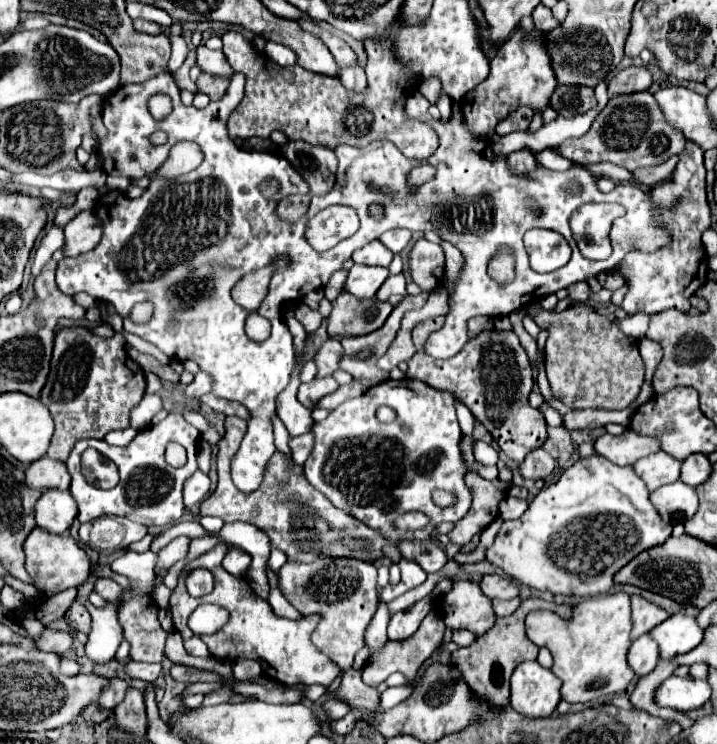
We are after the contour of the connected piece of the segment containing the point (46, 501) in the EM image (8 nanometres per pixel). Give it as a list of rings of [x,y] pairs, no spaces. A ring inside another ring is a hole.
[[[49,490],[35,504],[35,522],[49,534],[63,534],[77,516],[77,504],[65,490]]]

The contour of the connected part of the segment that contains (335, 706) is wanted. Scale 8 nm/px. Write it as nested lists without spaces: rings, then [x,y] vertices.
[[[331,698],[331,700],[325,700],[323,702],[323,710],[325,710],[325,714],[329,716],[329,718],[333,718],[333,720],[339,720],[339,718],[343,718],[347,712],[349,712],[349,706],[343,702],[339,702],[339,700],[335,700],[335,698]]]

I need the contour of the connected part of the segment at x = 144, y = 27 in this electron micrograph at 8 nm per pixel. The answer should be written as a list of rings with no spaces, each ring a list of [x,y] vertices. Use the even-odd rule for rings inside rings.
[[[135,20],[133,26],[135,26],[135,30],[145,32],[145,34],[161,34],[163,32],[159,24],[153,24],[153,22],[147,22],[147,20]]]

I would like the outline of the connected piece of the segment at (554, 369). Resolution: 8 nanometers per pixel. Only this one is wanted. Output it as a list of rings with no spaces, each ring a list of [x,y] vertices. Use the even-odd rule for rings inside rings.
[[[573,304],[563,312],[541,310],[535,316],[539,326],[549,326],[545,344],[547,380],[553,396],[567,408],[623,410],[641,392],[643,360],[635,338],[619,330],[619,324],[585,304]]]

